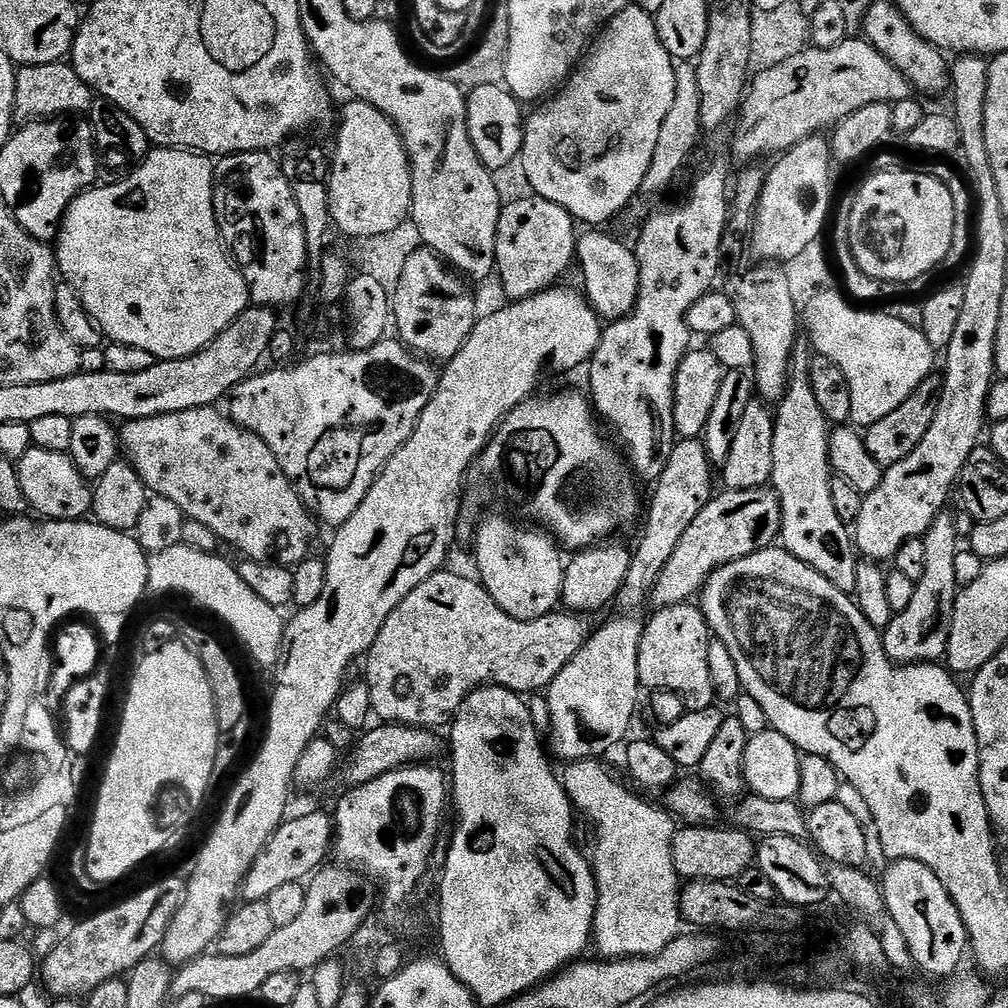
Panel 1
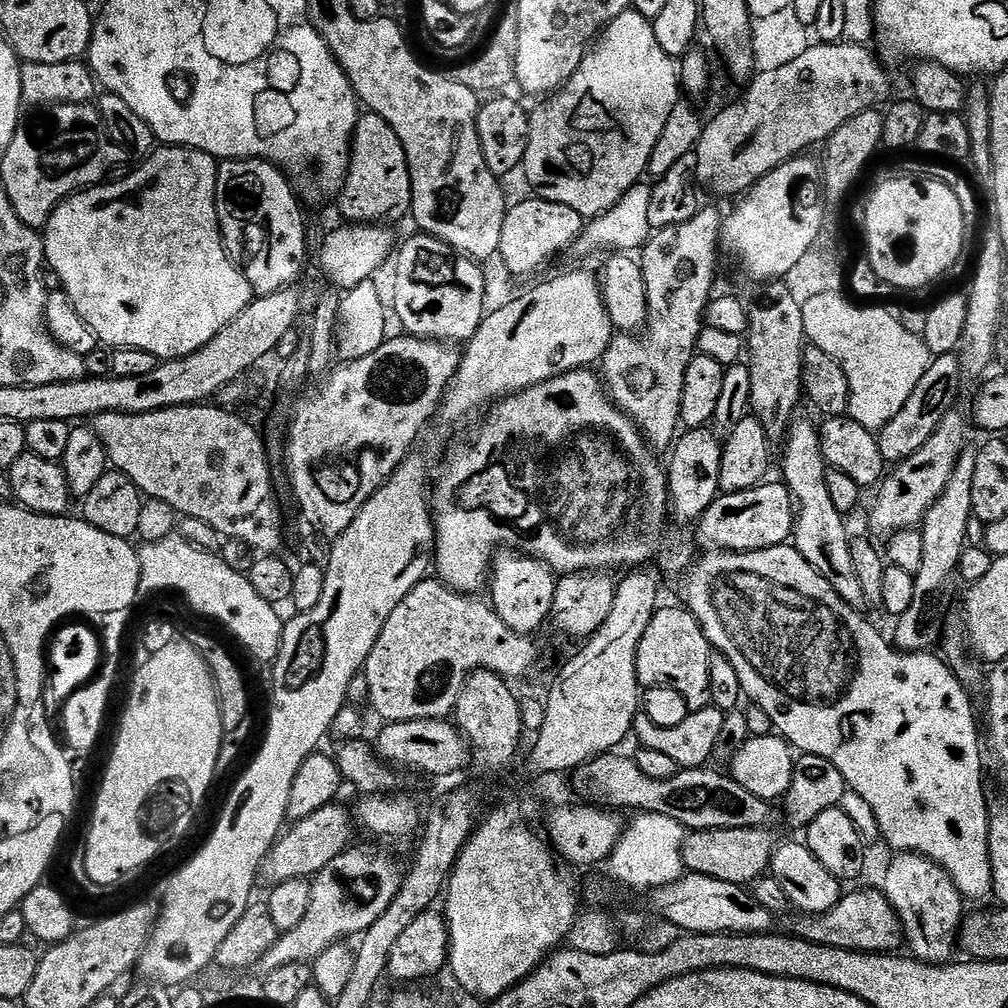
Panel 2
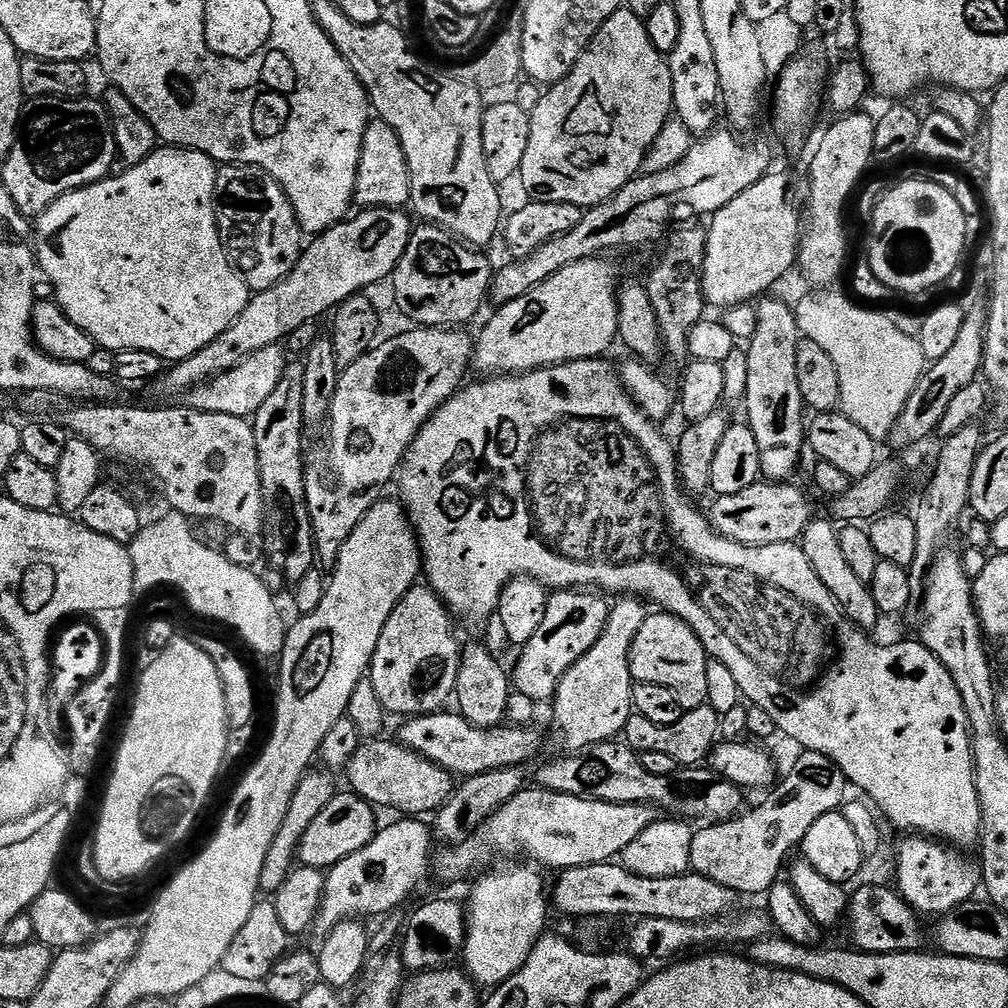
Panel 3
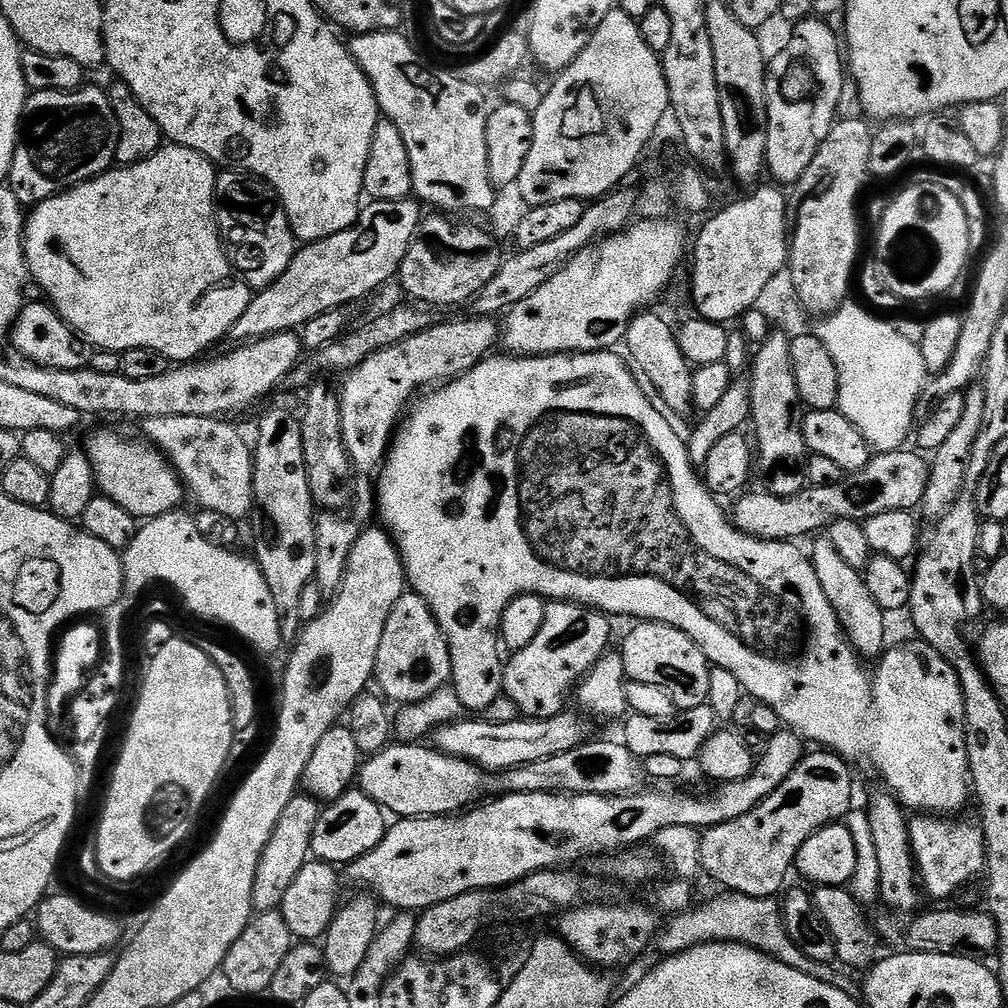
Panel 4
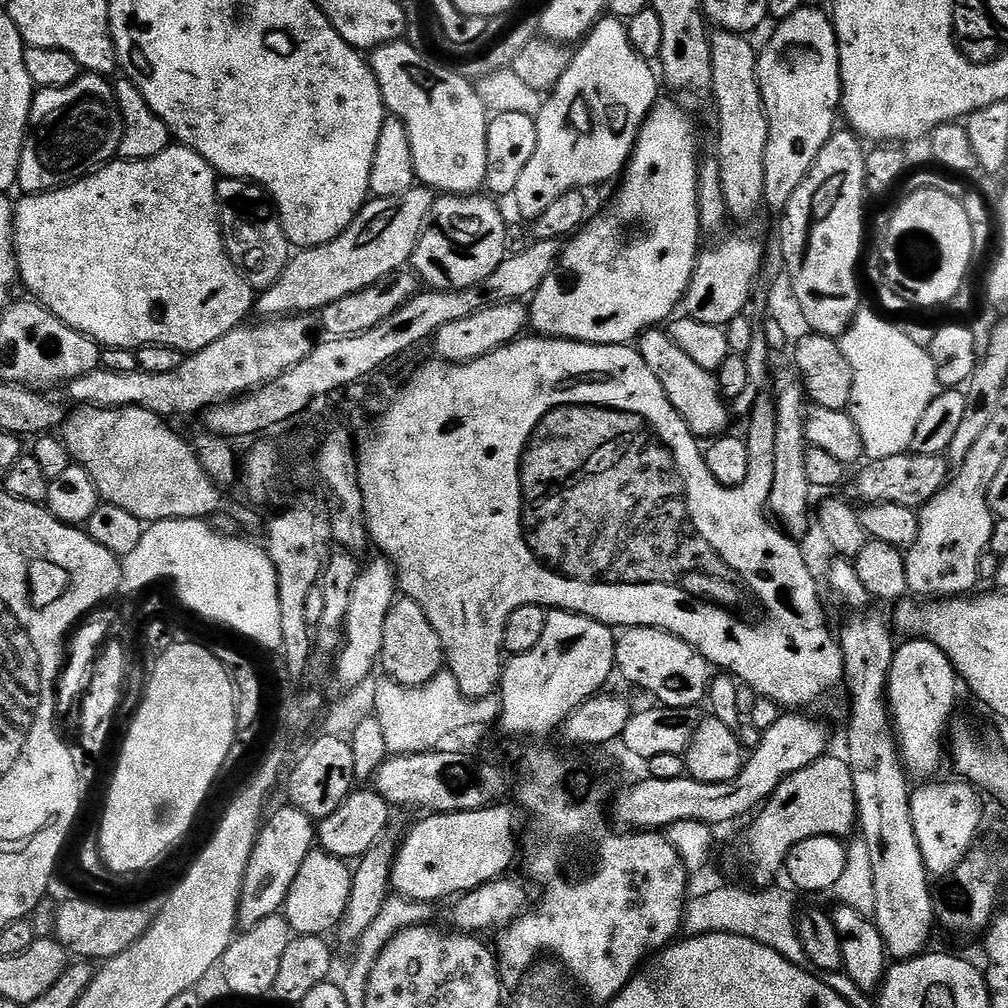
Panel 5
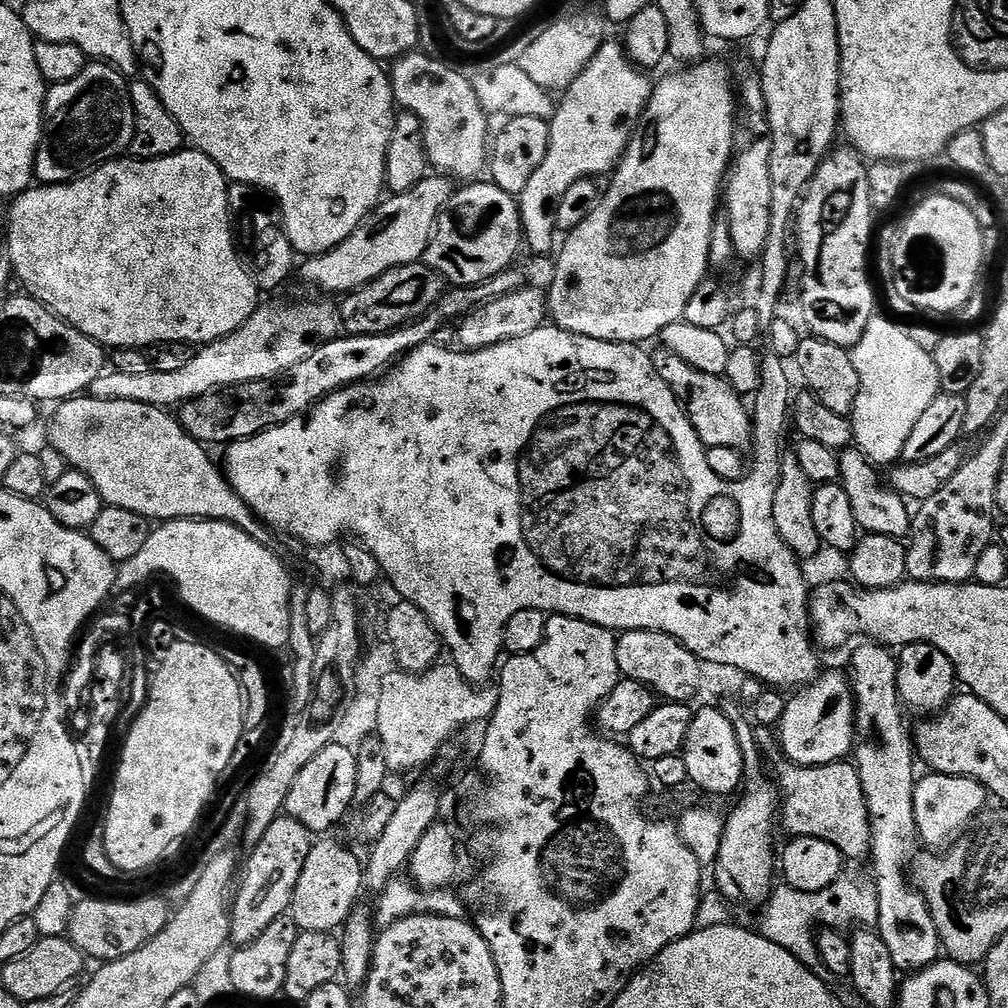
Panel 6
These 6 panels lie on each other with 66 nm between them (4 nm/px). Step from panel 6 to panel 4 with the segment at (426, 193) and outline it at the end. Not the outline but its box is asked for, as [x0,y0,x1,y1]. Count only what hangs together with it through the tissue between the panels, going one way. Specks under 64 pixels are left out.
[230,199,422,342]

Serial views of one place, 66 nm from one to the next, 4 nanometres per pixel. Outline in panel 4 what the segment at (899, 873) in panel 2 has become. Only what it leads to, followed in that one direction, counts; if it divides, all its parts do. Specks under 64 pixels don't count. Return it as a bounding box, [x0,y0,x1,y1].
[908,814,985,900]

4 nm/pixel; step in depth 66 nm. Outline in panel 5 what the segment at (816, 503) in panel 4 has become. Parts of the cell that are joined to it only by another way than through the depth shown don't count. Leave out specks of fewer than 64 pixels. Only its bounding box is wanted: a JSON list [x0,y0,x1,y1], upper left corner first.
[847,450,950,510]

